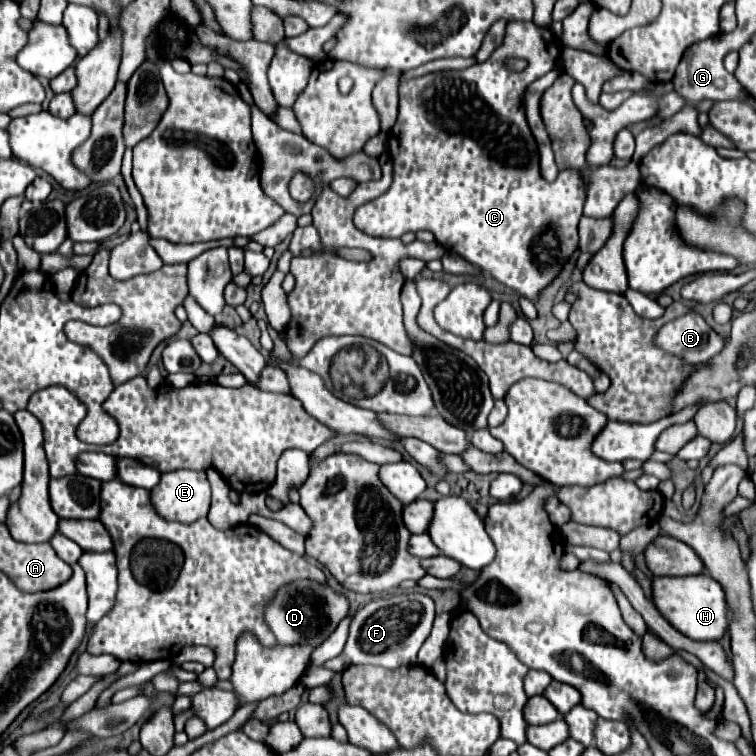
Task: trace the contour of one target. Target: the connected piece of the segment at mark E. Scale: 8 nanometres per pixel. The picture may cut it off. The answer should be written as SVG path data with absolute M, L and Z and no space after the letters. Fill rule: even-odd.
M174 470L162 474L158 486L150 490L152 504L166 520L194 522L210 510L210 482L206 472Z

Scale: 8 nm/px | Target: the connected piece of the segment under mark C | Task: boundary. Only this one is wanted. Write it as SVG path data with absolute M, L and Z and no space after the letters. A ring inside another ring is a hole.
M514 22L514 24L508 24L508 28L506 28L506 40L504 40L502 48L498 48L486 62L474 64L474 66L470 66L466 70L460 70L460 72L454 72L454 70L452 72L434 72L434 74L426 74L426 76L416 78L416 80L402 82L400 116L398 116L396 132L392 132L394 182L388 188L388 192L384 192L382 196L378 196L378 198L374 198L374 200L370 200L370 202L366 202L366 204L362 204L358 208L356 226L362 232L366 232L370 236L380 236L380 238L400 238L406 232L430 230L436 236L438 244L442 244L450 252L456 252L456 254L464 256L468 262L472 262L480 270L490 272L498 282L502 282L508 288L516 290L520 296L536 302L540 298L542 290L554 282L554 278L562 272L562 268L568 262L568 258L578 250L578 220L582 216L582 204L584 204L580 170L567 169L561 172L554 182L546 182L542 178L540 168L538 168L538 146L536 146L536 140L534 140L534 136L530 132L530 126L526 122L526 112L524 112L524 106L522 106L522 96L524 96L526 86L553 69L558 56L559 58L561 56L561 48L560 38L550 28L540 28L534 22L530 22L530 24ZM510 58L522 58L522 60L528 62L528 66L522 72L508 70L506 60L510 60Z

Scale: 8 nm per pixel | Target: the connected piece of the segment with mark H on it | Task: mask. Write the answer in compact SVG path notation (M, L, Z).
M706 572L702 576L678 576L678 578L654 576L652 600L656 608L662 612L662 616L666 616L666 620L670 620L674 628L678 628L692 640L718 642L728 632L728 620L726 620L728 606L722 586L716 580L710 580Z

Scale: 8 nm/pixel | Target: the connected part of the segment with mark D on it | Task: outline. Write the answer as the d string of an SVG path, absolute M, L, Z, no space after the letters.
M294 580L274 594L264 608L264 622L276 636L278 646L312 646L318 648L336 630L340 620L348 616L348 598L330 584L314 580Z

